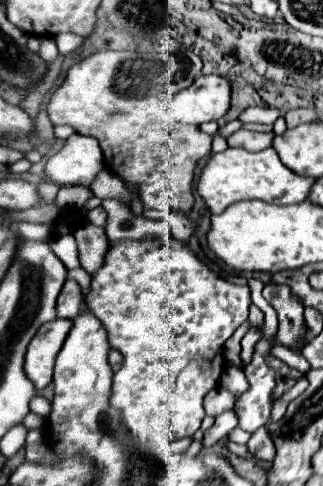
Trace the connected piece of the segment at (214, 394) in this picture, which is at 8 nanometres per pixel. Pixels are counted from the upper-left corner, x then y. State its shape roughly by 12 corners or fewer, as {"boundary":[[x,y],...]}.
{"boundary":[[216,386],[206,394],[204,410],[218,416],[234,408],[236,396]]}

